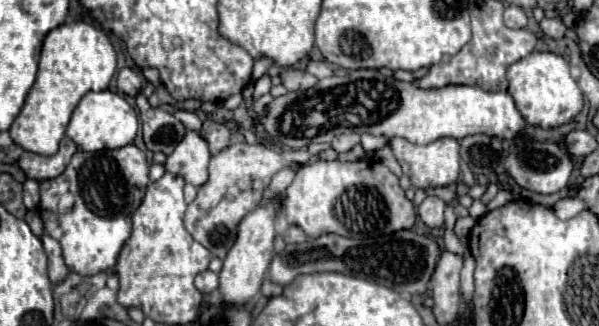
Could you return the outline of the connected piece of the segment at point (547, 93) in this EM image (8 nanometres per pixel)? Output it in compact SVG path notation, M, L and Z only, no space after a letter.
M532 52L508 68L508 92L526 124L544 130L558 128L570 122L582 110L582 90L570 76L570 64L552 52Z

